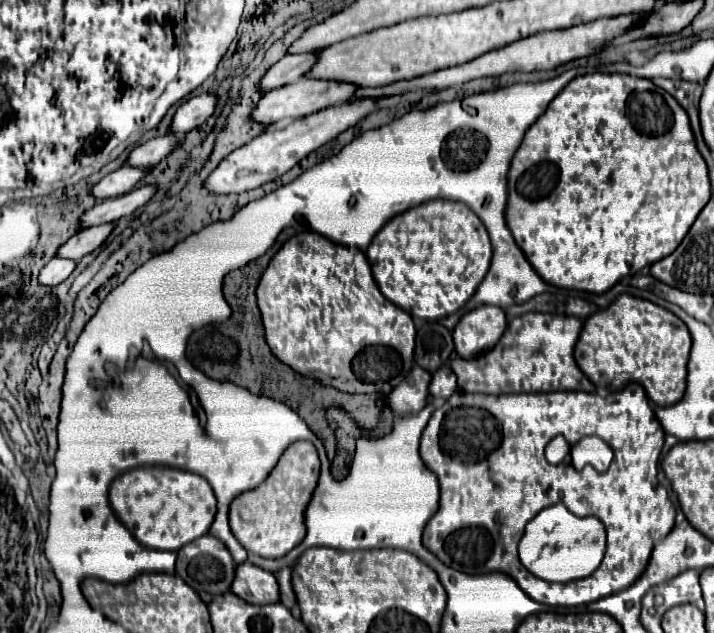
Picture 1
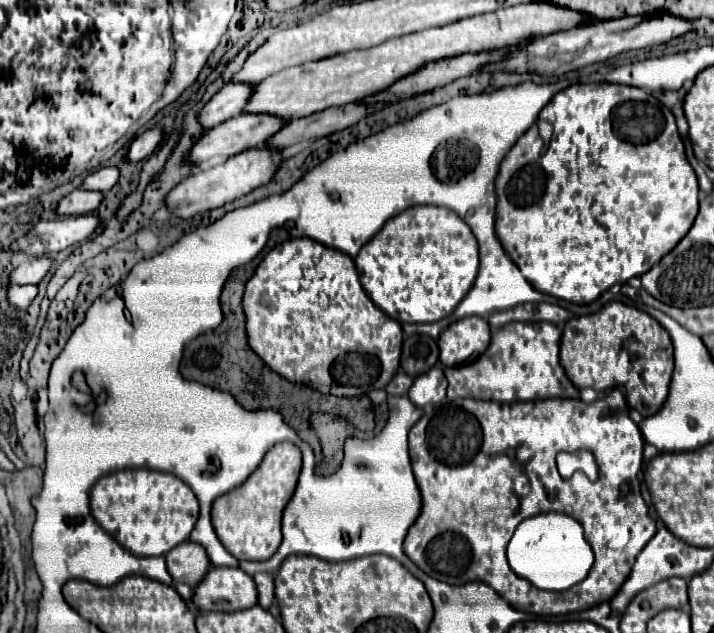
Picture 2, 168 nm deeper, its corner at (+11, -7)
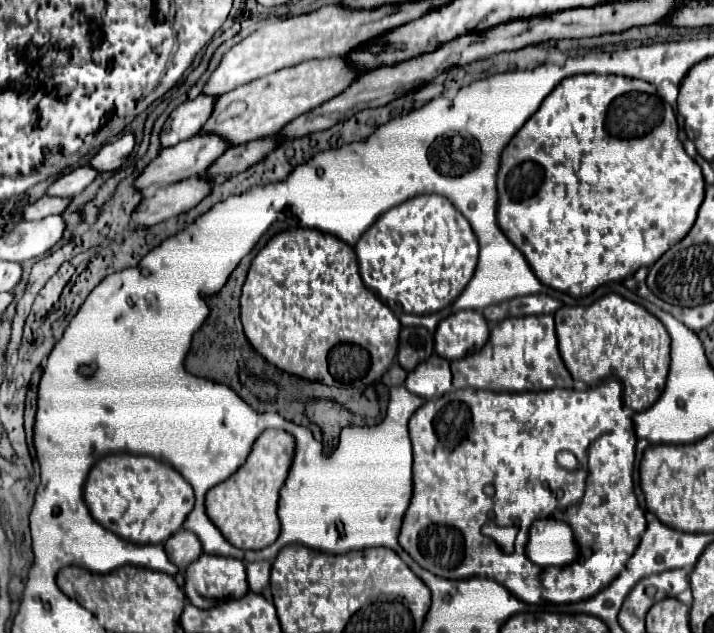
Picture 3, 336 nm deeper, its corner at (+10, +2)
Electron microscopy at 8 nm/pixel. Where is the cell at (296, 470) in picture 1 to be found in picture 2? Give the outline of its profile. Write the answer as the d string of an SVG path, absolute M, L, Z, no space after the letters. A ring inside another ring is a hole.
M276 443L260 463L260 467L248 477L244 485L226 493L214 501L212 525L222 545L236 559L270 559L282 541L282 511L292 499L302 469L302 453L294 443Z

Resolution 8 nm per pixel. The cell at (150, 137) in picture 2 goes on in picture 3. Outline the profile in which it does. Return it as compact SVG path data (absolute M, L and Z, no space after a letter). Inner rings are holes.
M123 134L119 140L105 144L89 160L89 166L93 166L97 172L113 172L127 160L133 146L135 146L135 136L133 134Z

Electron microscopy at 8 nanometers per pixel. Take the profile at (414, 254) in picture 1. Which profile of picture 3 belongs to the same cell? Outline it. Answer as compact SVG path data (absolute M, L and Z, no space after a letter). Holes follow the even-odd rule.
M421 194L391 208L355 246L365 286L395 314L397 304L405 314L431 314L453 304L475 272L477 252L479 242L465 216L437 194Z

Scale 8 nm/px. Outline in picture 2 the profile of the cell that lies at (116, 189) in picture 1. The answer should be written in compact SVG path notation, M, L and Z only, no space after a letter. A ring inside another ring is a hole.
M76 189L58 203L58 213L62 213L62 215L86 215L86 213L96 211L100 207L102 199L104 199L104 193Z

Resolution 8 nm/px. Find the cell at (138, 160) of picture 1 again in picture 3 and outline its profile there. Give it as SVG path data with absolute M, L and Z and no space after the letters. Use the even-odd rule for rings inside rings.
M89 166L83 168L75 168L63 176L59 176L49 188L47 194L49 196L59 196L59 198L73 198L75 194L83 192L85 186L89 186L93 182L93 178L97 176L97 172Z

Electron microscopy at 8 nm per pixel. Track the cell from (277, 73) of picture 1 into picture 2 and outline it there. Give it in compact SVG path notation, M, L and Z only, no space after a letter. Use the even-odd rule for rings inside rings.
M236 83L224 85L200 111L200 123L206 129L212 129L230 117L236 117L236 113L242 113L244 101L248 101L248 93L252 93L252 87L254 85L236 85Z

